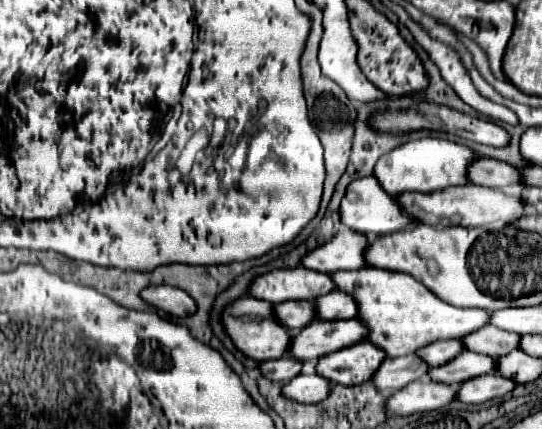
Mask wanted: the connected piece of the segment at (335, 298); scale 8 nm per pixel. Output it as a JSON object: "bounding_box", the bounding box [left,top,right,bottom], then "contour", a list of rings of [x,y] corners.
{"bounding_box":[314,291,356,321],"contour":[[[330,291],[314,301],[314,311],[318,319],[338,321],[338,319],[354,319],[356,317],[356,303],[352,297],[344,295],[342,291]]]}

